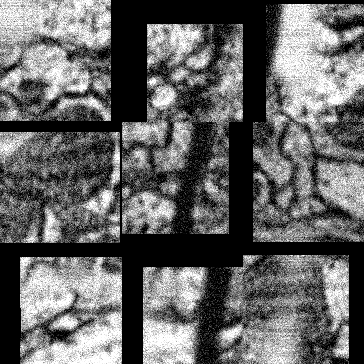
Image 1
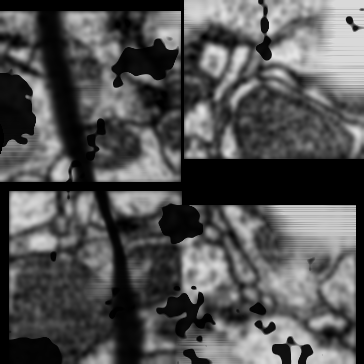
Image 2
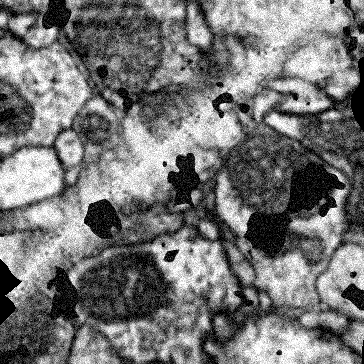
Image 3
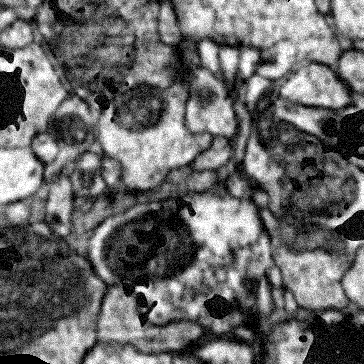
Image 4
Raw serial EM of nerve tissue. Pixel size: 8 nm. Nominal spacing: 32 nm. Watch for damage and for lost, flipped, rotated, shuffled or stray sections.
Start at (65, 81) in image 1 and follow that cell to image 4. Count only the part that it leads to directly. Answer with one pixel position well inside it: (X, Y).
(316, 86)

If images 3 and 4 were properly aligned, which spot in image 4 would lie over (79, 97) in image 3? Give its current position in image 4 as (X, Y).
(54, 98)

